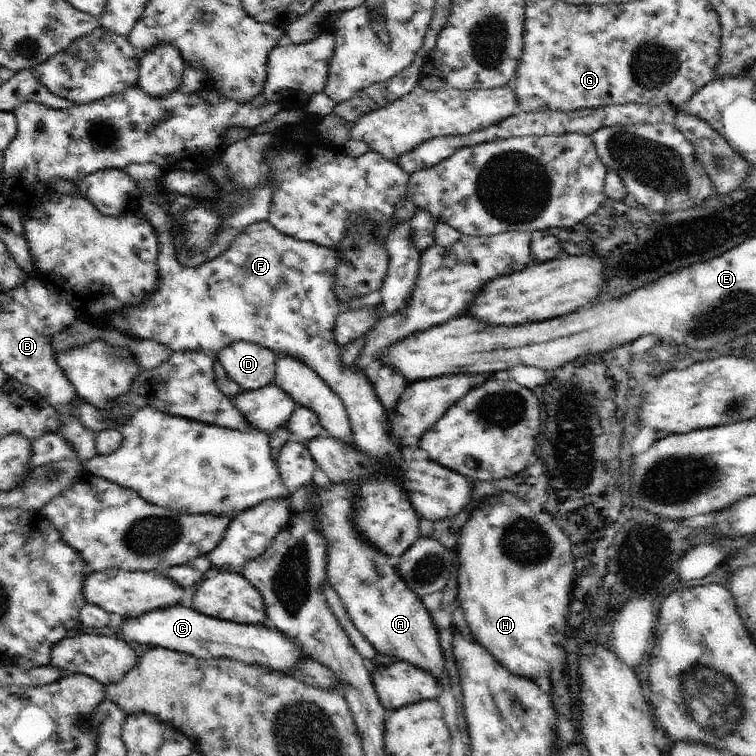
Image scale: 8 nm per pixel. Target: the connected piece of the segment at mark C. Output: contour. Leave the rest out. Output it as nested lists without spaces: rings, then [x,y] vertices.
[[[180,604],[172,608],[152,610],[140,618],[115,618],[114,623],[120,626],[122,638],[129,644],[137,642],[149,647],[164,646],[202,660],[230,658],[244,664],[258,664],[282,674],[292,675],[296,672],[296,662],[308,657],[276,628],[268,628],[263,624],[223,621]]]

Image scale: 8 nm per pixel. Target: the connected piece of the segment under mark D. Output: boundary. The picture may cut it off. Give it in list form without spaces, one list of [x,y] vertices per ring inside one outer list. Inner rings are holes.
[[[236,341],[215,354],[228,378],[240,386],[242,391],[260,390],[276,378],[278,355],[259,344]]]

